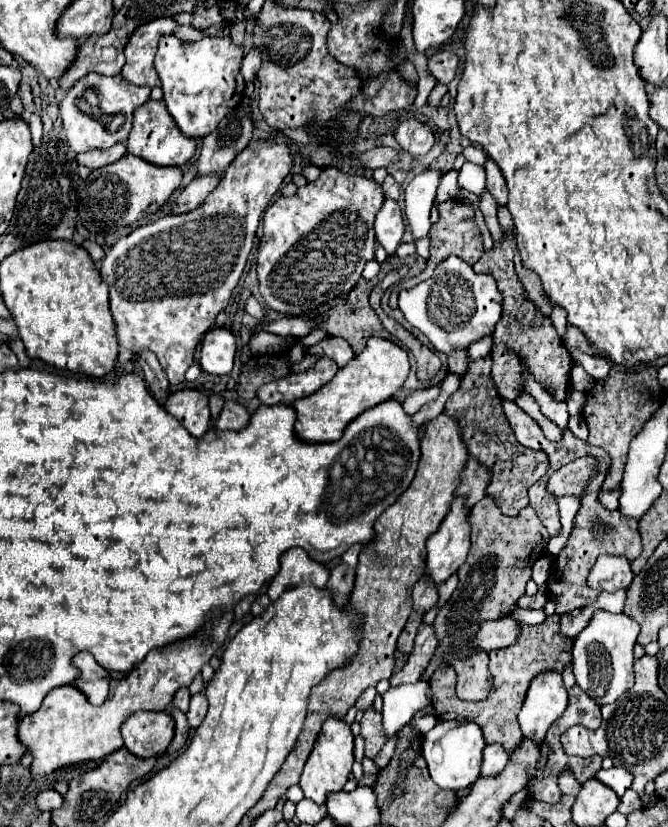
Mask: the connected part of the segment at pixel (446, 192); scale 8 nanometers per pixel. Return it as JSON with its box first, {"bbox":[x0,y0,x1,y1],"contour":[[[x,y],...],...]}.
{"bbox":[436,169,460,203],"contour":[[[450,169],[442,175],[440,179],[440,185],[438,185],[438,191],[436,191],[436,201],[442,203],[450,197],[456,197],[460,191],[460,185],[458,185],[458,171],[456,169]]]}

